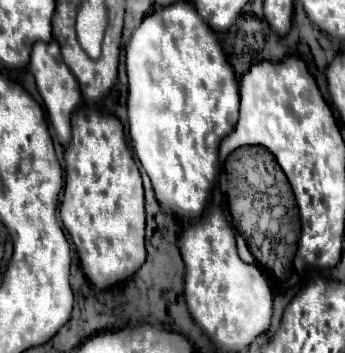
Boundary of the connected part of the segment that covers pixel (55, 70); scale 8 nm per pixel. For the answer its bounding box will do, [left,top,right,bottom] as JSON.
[29,40,81,148]

